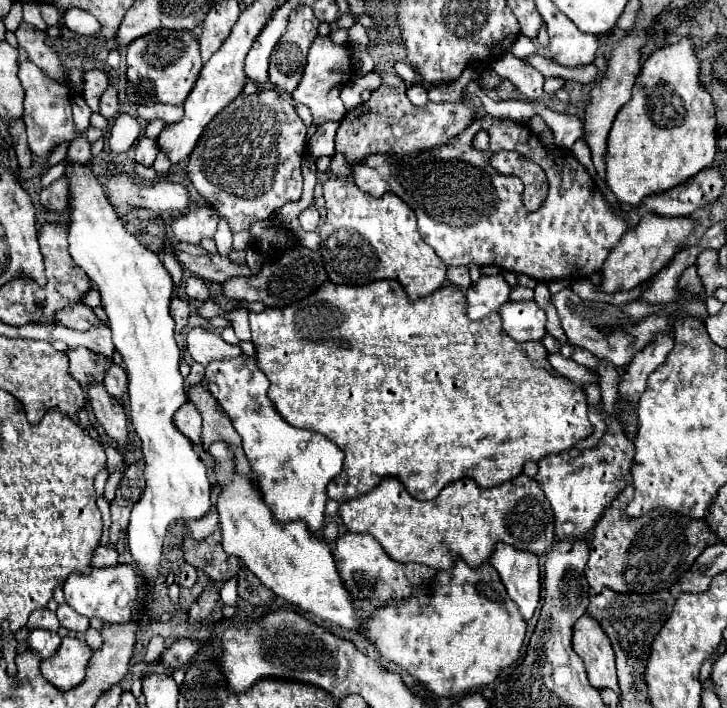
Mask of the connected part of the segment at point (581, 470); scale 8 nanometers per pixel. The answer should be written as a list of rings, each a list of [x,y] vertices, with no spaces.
[[[603,410],[601,416],[607,422],[607,432],[595,448],[565,450],[553,456],[545,456],[537,462],[539,472],[535,480],[553,508],[555,536],[559,540],[585,538],[601,518],[603,510],[611,504],[613,496],[617,496],[617,492],[621,492],[629,484],[629,474],[635,456],[633,440],[625,436],[617,418],[609,418]]]

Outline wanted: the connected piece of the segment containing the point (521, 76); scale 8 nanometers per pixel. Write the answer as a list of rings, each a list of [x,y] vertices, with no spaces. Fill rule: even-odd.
[[[505,54],[491,66],[501,78],[511,80],[529,100],[539,100],[543,96],[543,76],[525,60],[515,54]]]

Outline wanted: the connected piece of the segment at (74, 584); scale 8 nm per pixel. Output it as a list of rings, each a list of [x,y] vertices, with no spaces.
[[[117,564],[111,568],[93,568],[91,574],[83,572],[71,572],[63,584],[65,602],[87,618],[101,618],[113,624],[127,624],[133,616],[131,602],[137,602],[137,590],[139,590],[139,578],[133,566],[129,564]]]

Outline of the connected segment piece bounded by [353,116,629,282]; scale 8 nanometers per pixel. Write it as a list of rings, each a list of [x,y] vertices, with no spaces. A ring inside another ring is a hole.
[[[481,116],[473,120],[473,124],[467,126],[459,136],[455,136],[451,142],[439,148],[423,150],[405,158],[393,158],[389,154],[367,156],[361,164],[353,168],[353,178],[355,184],[371,196],[383,196],[385,192],[395,192],[403,202],[407,202],[417,214],[417,226],[423,240],[437,252],[437,256],[445,262],[445,266],[475,264],[481,268],[495,264],[503,270],[527,274],[539,282],[553,282],[553,280],[575,282],[581,276],[587,278],[601,272],[605,258],[619,244],[621,236],[629,230],[625,216],[613,210],[613,206],[595,186],[585,166],[579,164],[569,150],[559,146],[547,148],[545,144],[541,144],[539,136],[531,132],[525,124],[513,120],[499,120],[493,116]],[[479,130],[487,130],[491,136],[487,152],[479,152],[471,146],[471,140]],[[501,150],[515,150],[525,158],[537,162],[545,170],[549,180],[549,194],[541,204],[541,210],[527,212],[523,208],[521,194],[517,192],[517,188],[523,188],[521,180],[517,180],[517,176],[501,174],[491,166],[491,156]]]

